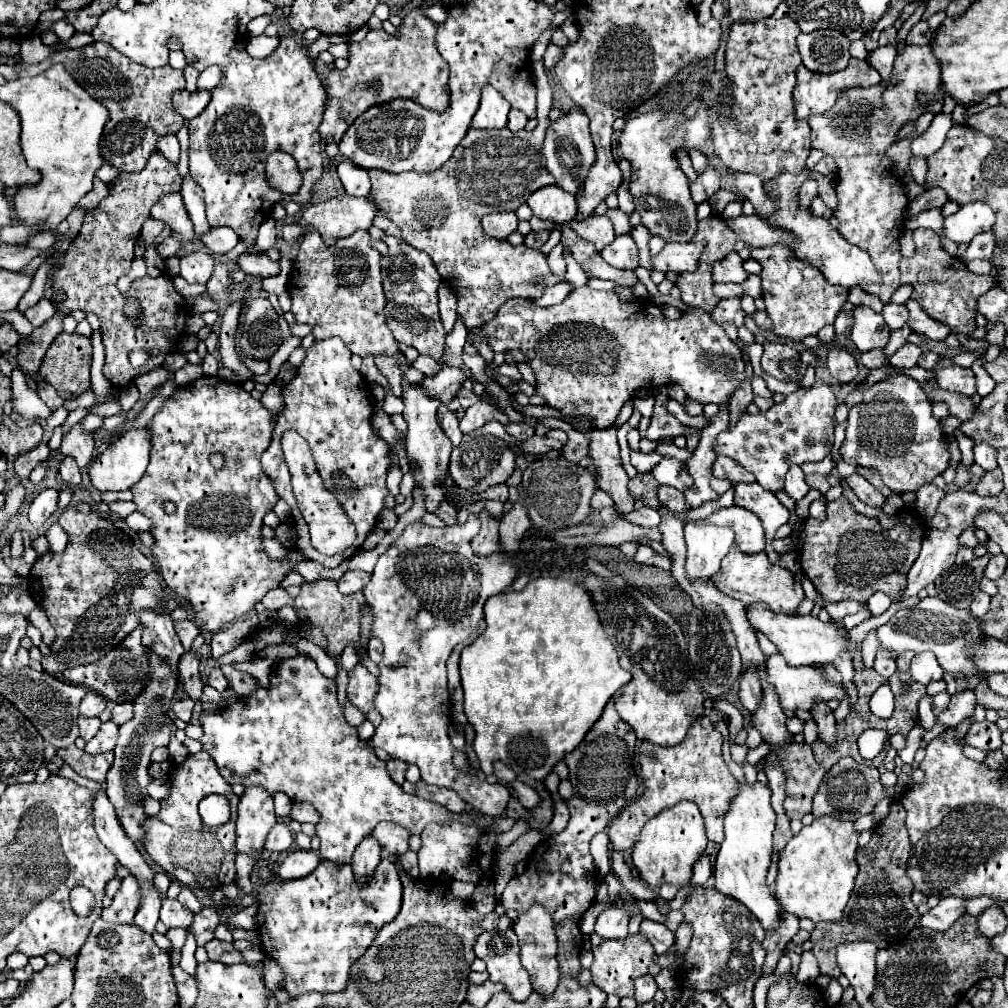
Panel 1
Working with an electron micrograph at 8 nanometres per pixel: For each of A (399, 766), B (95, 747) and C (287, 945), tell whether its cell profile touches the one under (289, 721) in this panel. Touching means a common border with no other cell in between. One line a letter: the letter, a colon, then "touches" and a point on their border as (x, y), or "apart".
A: touches (390, 775)
B: apart
C: touches (335, 862)

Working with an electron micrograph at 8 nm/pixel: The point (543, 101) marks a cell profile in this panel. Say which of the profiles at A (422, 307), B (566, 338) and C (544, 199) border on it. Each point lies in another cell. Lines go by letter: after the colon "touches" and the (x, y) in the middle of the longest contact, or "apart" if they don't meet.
A: touches (426, 254)
B: touches (498, 309)
C: touches (537, 190)

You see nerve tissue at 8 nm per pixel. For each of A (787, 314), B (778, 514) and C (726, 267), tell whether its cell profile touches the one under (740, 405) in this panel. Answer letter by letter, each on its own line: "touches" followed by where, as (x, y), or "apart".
A: apart
B: apart
C: apart

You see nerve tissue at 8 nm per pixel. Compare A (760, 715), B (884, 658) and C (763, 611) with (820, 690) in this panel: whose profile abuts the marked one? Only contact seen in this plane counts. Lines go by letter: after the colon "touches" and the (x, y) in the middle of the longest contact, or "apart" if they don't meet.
A: touches (775, 694)
B: apart
C: touches (790, 664)

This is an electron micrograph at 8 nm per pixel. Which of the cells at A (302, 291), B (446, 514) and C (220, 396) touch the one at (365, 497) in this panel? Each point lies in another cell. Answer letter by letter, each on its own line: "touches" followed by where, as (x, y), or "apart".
A: touches (340, 338)
B: apart
C: touches (261, 462)

